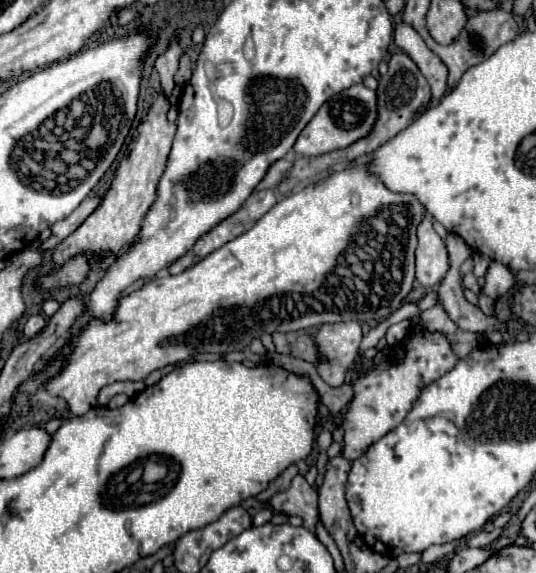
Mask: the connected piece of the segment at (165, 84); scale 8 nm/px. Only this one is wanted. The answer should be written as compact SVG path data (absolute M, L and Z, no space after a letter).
M172 44L166 54L162 54L158 60L156 60L156 70L160 74L160 86L162 86L162 92L166 98L172 96L172 90L174 90L174 72L178 70L178 60L182 56L182 48L178 44Z

